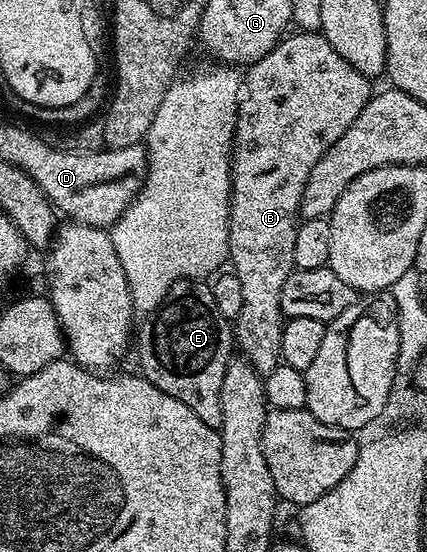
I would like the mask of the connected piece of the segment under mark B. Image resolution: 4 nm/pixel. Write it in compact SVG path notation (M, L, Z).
M291 32L261 60L246 67L239 83L235 141L231 152L231 200L227 224L229 262L241 280L241 316L233 319L233 342L238 353L261 376L281 365L283 309L281 288L295 269L293 244L299 205L305 184L323 153L361 116L361 108L371 99L372 83L349 64L319 32Z

